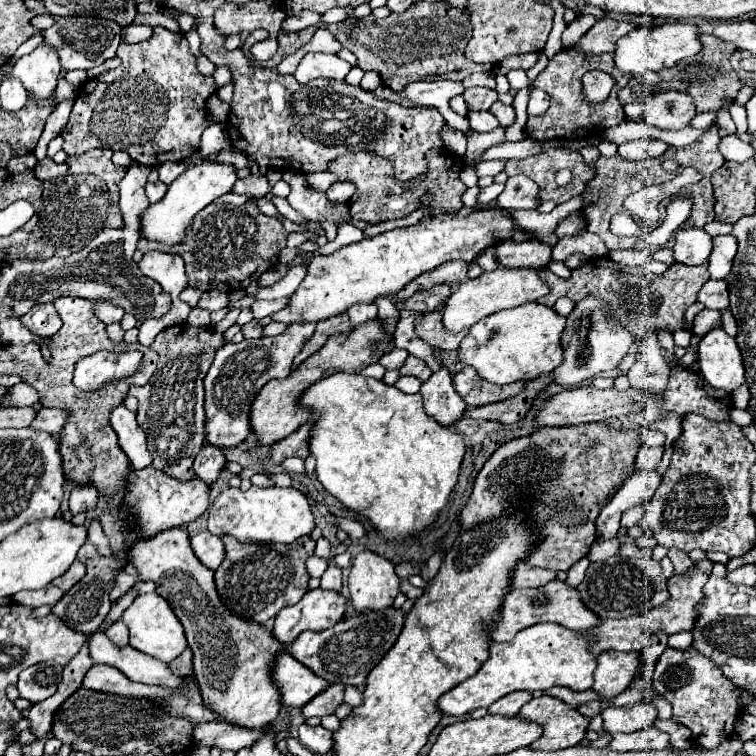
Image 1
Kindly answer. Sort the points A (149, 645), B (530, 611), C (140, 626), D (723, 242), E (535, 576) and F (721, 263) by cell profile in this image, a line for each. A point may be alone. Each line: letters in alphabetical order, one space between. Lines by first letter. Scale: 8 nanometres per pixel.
A C
B
D F
E

